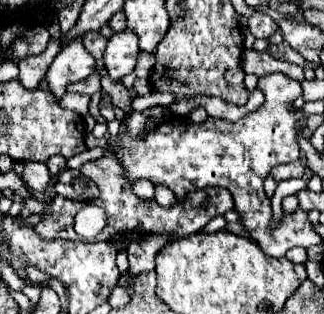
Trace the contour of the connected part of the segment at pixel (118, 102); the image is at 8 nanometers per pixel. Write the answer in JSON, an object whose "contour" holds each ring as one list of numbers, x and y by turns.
{"contour":[[108,74,102,76,102,92,110,98,110,102,122,110,130,108,130,94,128,88,120,80,112,80]]}

